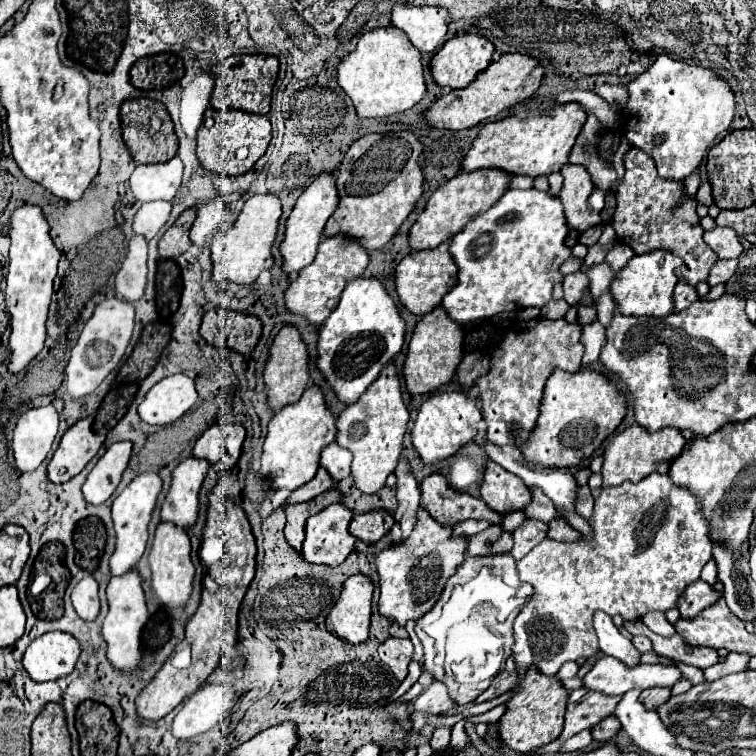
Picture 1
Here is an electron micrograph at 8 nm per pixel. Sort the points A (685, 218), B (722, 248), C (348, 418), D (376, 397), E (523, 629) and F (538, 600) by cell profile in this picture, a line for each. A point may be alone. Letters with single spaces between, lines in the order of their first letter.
A
B
C D
E F

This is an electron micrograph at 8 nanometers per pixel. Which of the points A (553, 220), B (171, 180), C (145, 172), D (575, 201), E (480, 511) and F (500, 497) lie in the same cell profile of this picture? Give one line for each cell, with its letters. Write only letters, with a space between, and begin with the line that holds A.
A
B C
D
E
F

